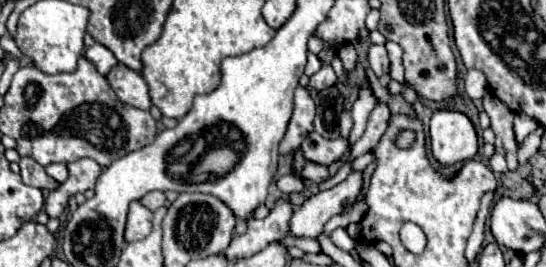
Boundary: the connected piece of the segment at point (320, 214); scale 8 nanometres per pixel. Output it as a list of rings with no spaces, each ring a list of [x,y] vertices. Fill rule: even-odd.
[[[352,172],[348,180],[334,186],[332,190],[310,196],[298,206],[290,218],[290,234],[298,238],[318,238],[324,224],[334,216],[342,214],[348,204],[356,200],[362,188],[362,172]]]

